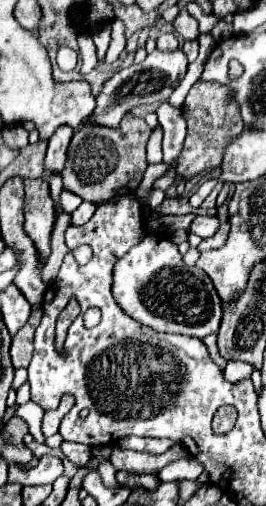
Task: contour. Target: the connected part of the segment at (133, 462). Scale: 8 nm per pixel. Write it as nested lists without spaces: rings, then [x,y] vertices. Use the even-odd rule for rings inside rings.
[[[176,443],[170,451],[162,455],[152,453],[138,453],[130,449],[120,449],[119,446],[112,446],[110,462],[119,471],[125,470],[131,473],[158,473],[166,463],[188,457],[188,449],[182,443]]]

